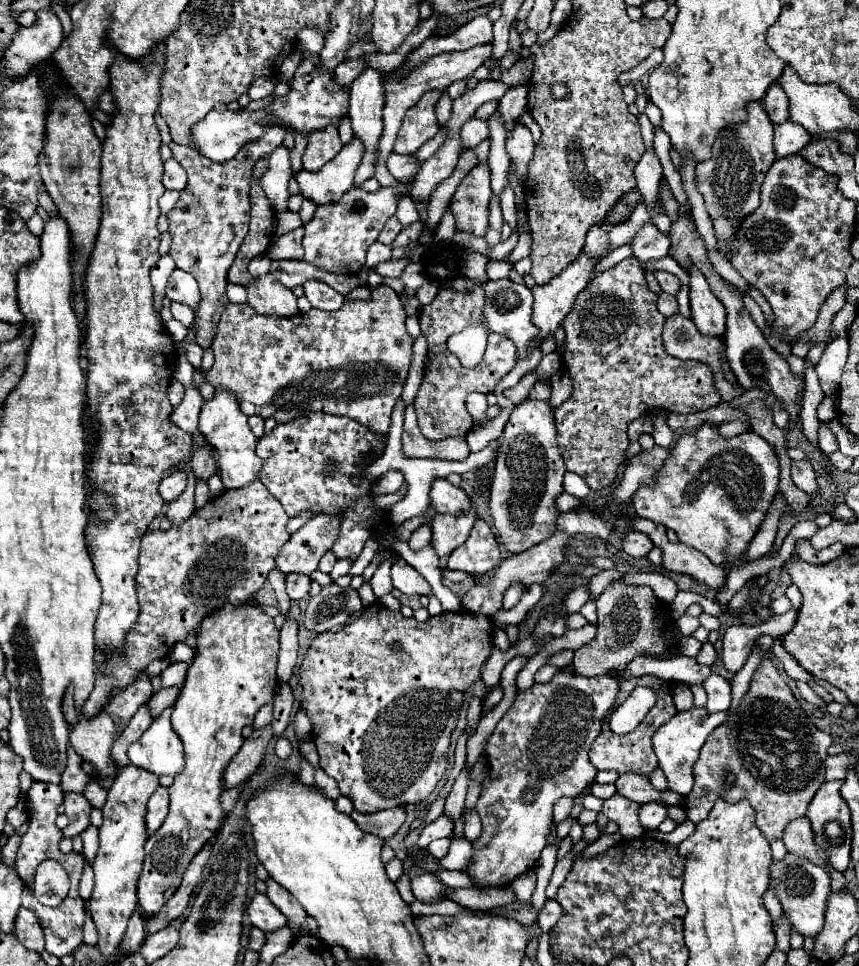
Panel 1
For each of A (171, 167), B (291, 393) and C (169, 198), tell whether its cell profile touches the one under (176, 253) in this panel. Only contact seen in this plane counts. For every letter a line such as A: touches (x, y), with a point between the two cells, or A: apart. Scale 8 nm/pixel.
A: touches (183, 170)
B: touches (218, 323)
C: touches (175, 203)

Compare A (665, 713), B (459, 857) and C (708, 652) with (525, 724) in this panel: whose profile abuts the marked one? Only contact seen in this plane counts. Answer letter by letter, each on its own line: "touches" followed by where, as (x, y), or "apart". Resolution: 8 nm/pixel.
A: touches (639, 677)
B: touches (470, 856)
C: touches (701, 663)

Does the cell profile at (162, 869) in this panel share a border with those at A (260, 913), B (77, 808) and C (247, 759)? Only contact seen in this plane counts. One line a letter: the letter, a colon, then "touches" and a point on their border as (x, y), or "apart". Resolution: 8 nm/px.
A: apart
B: apart
C: touches (228, 763)

